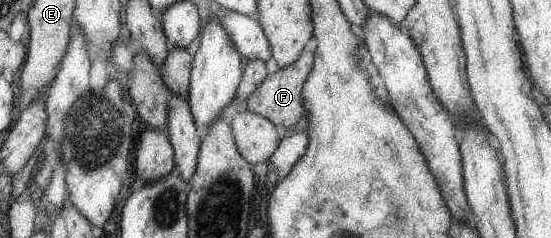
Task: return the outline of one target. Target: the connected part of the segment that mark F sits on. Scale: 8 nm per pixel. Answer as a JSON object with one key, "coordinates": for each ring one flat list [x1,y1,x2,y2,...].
{"coordinates":[[306,51,292,66,280,68,275,73,269,74,262,85,248,97,246,105,248,111,256,115,265,116,272,123,282,125,286,129,294,126,305,118,306,111,304,100,304,85,308,81,310,70,313,69,313,58,315,54]]}

